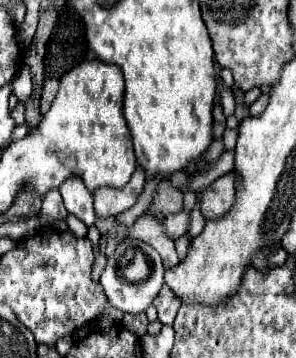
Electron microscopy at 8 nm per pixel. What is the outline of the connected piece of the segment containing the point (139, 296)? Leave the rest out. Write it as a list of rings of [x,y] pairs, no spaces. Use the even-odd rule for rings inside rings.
[[[133,242],[133,248],[139,248],[145,256],[147,256],[147,264],[149,264],[149,278],[143,282],[129,282],[123,276],[119,276],[117,272],[117,252],[109,256],[107,260],[107,268],[103,270],[99,282],[105,288],[105,294],[109,298],[109,304],[129,312],[129,314],[141,314],[145,312],[155,296],[159,294],[159,290],[163,288],[163,274],[165,274],[165,266],[161,262],[161,256],[143,242]]]

